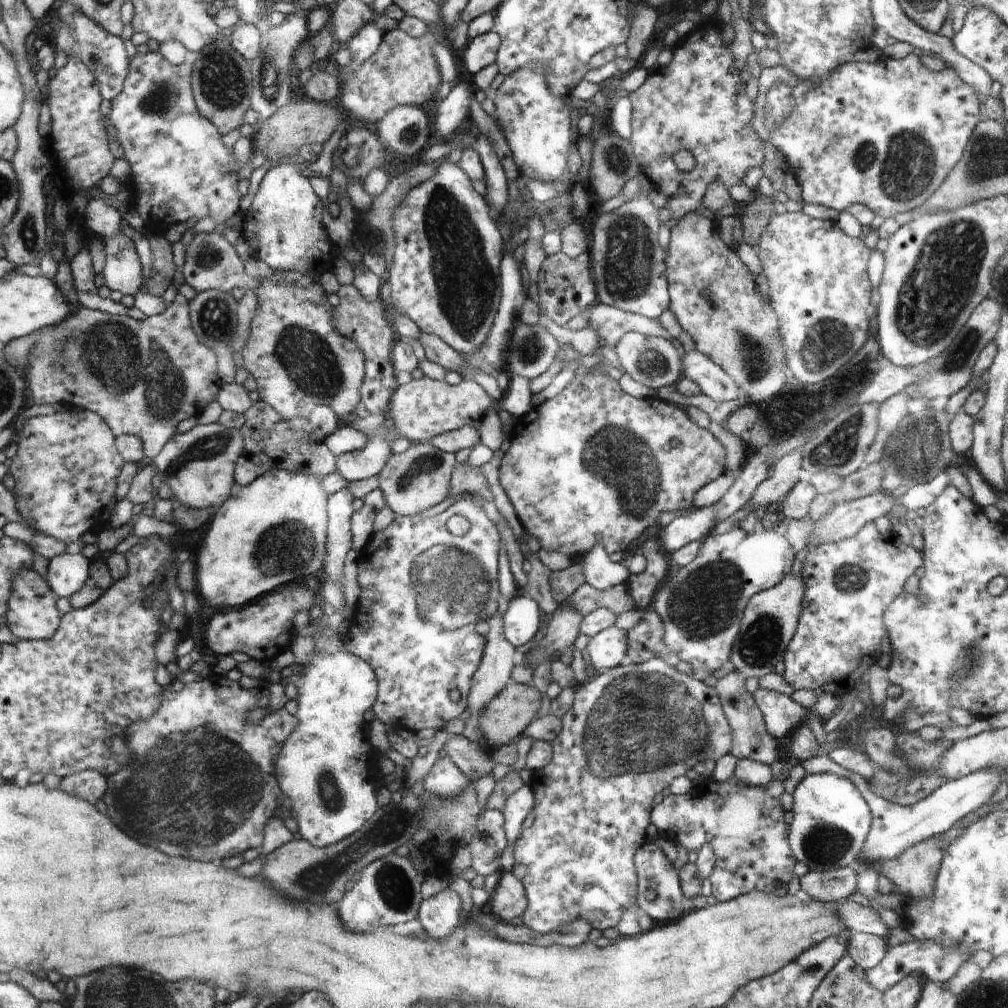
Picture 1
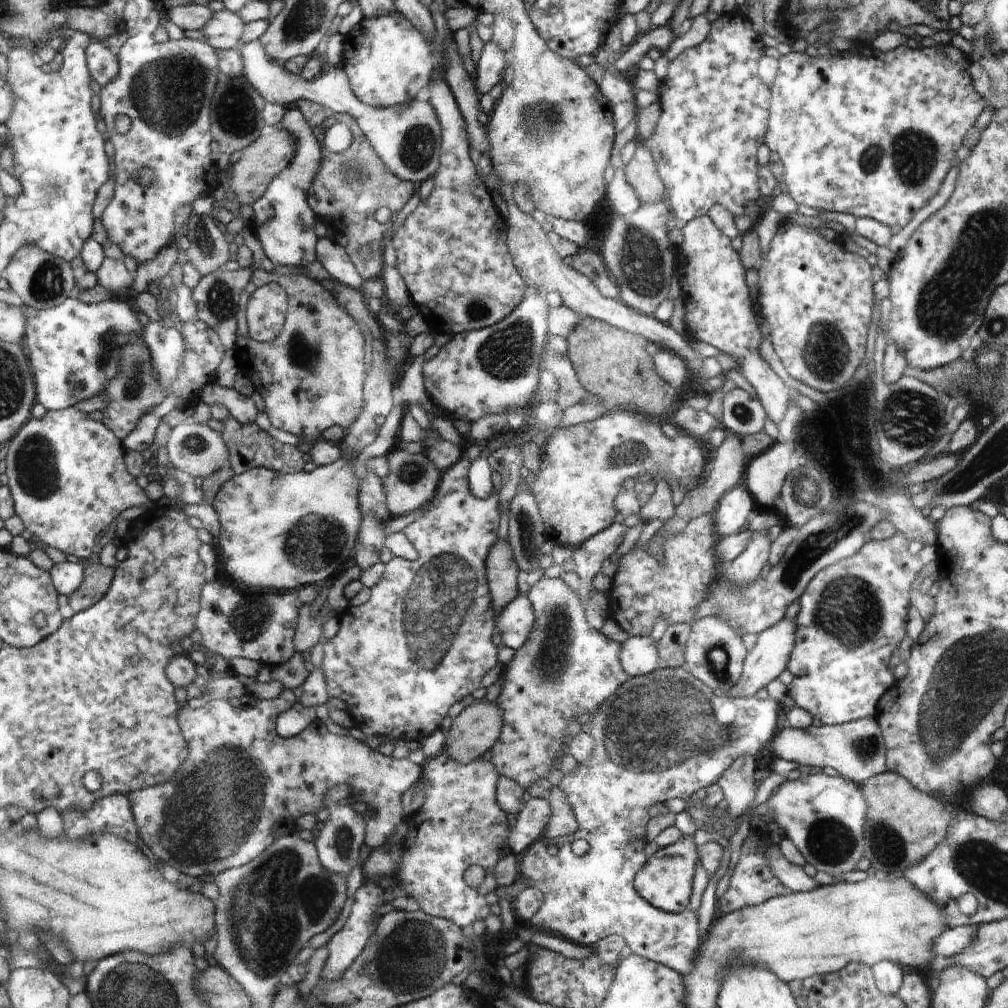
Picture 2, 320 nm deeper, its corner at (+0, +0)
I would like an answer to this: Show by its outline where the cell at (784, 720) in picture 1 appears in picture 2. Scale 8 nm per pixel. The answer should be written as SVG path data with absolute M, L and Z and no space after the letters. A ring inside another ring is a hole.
M683 667L656 670L654 674L630 678L630 682L626 682L626 686L622 686L622 690L618 690L618 698L610 698L610 702L606 702L606 706L602 706L602 714L594 714L594 718L592 718L590 734L594 736L595 747L589 761L587 763L577 763L575 772L564 775L559 784L559 787L566 793L568 804L575 814L577 820L576 832L573 832L567 838L546 838L540 842L534 842L525 855L518 857L519 876L525 876L528 886L537 888L543 894L542 906L531 918L532 926L534 928L537 926L539 932L552 934L577 945L591 948L596 946L597 942L604 937L610 934L619 934L624 938L634 955L662 963L678 971L681 975L688 975L695 966L696 954L702 943L700 928L698 928L698 913L691 911L689 908L679 913L664 912L664 910L660 910L646 902L637 893L636 889L636 876L643 869L642 866L646 864L644 842L646 842L648 835L644 832L644 828L648 828L648 820L651 819L648 808L656 802L664 804L664 800L670 800L671 798L690 800L692 794L700 788L706 788L710 784L716 783L718 778L734 762L734 758L740 758L740 756L754 757L758 751L762 750L764 744L768 740L772 740L775 735L776 724L778 724L778 703L772 698L760 700L756 696L746 698L728 697L725 693L716 690L715 687L706 686L706 683L694 678L694 675L690 674L689 671L685 671Z

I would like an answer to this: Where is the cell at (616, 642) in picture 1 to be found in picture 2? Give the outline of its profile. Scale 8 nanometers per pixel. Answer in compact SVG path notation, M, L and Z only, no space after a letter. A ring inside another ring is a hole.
M650 636L628 638L624 642L624 646L626 646L626 654L622 654L622 658L626 658L626 670L630 670L630 676L648 674L656 668L657 644Z

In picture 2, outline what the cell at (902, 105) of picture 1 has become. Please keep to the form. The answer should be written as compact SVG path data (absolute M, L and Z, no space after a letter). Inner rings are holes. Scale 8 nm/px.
M952 43L936 45L935 47L918 46L914 49L906 45L894 50L882 52L878 49L860 48L856 52L833 52L827 57L819 55L811 57L806 53L797 53L792 50L787 55L779 58L778 72L771 90L771 120L765 137L766 146L780 157L784 167L783 182L788 186L788 193L796 204L804 204L808 208L845 212L858 217L868 217L889 227L898 224L906 226L914 214L922 208L928 200L938 194L946 174L952 168L952 158L960 146L964 135L982 114L988 103L985 98L974 88L970 74L971 61L960 49Z

